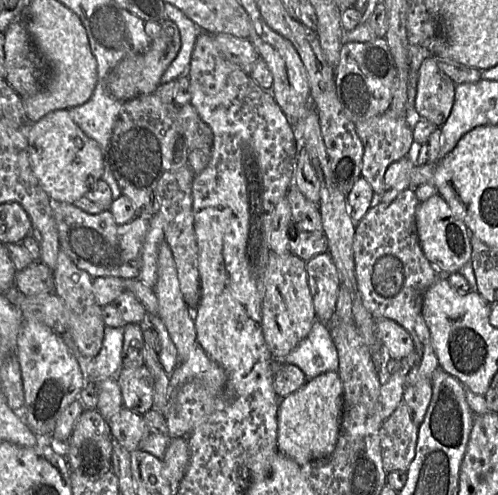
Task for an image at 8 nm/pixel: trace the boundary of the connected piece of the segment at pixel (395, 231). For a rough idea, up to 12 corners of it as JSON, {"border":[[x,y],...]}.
{"border":[[408,186],[356,223],[358,292],[409,333],[406,384],[439,366],[422,315],[442,273],[424,255]]}

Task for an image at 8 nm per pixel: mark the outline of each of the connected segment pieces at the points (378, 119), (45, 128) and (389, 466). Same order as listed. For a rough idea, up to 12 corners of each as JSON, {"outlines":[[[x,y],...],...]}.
{"outlines":[[[384,112],[355,122],[361,176],[383,191],[387,166],[408,155],[408,117]],[[66,109],[31,124],[32,171],[73,204],[102,177],[99,145]],[[401,401],[380,428],[386,472],[407,470],[418,426]]]}

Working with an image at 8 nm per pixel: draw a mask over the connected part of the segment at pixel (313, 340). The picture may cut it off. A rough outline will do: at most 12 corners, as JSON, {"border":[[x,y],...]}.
{"border":[[327,325],[307,336],[275,362],[298,366],[307,380],[338,371]]}

